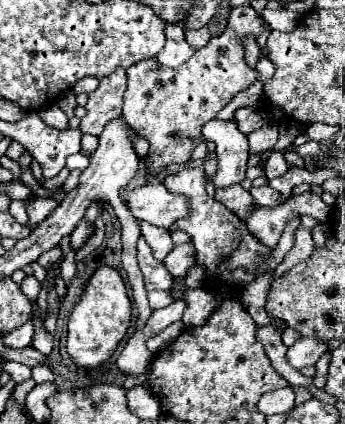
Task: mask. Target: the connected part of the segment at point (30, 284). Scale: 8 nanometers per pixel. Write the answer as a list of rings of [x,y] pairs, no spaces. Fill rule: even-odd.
[[[26,276],[26,278],[22,280],[22,284],[20,284],[20,290],[22,290],[22,294],[24,294],[30,302],[34,302],[34,300],[38,300],[40,284],[38,284],[38,280],[36,280],[34,276]]]

